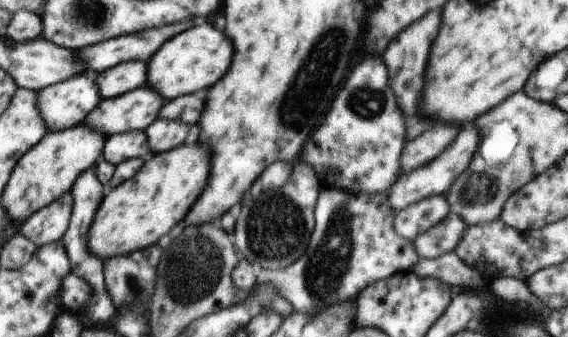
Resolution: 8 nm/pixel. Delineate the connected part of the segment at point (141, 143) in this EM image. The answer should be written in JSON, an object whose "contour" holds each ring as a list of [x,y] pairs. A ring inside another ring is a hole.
{"contour":[[[145,130],[126,131],[106,138],[101,157],[117,165],[128,159],[144,158],[151,154]]]}

